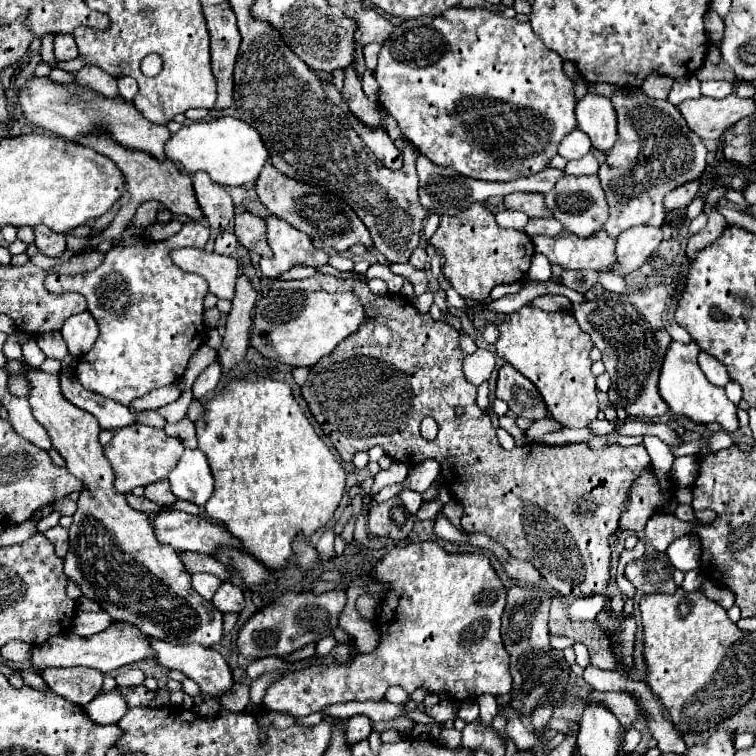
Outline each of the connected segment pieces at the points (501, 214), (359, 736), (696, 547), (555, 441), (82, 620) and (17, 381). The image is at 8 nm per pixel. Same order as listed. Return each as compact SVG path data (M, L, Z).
M498 211L496 213L496 223L504 229L518 229L518 231L524 231L524 225L528 223L528 217L522 213L522 211Z
M354 715L348 721L348 729L346 729L346 743L352 747L356 741L368 739L370 735L370 719L366 715Z
M690 533L684 537L678 537L676 541L672 541L666 549L666 555L670 559L670 563L688 573L692 569L700 567L700 555L702 555L702 545L700 545L700 537Z
M562 429L560 433L548 433L542 437L542 443L547 445L566 445L592 439L594 435L588 429Z
M100 611L98 615L74 615L72 629L74 629L74 633L88 637L88 635L104 631L106 627L110 627L114 623L116 623L116 619L112 619L112 617L108 617L108 613Z
M10 375L8 379L8 391L16 397L24 397L30 393L30 387L28 387L28 381L21 375Z

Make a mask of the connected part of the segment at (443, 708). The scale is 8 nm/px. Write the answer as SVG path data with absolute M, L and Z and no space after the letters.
M448 701L446 705L434 705L434 707L424 707L424 711L428 715L432 715L436 721L448 721L448 719L456 719L458 717L458 707L456 703Z

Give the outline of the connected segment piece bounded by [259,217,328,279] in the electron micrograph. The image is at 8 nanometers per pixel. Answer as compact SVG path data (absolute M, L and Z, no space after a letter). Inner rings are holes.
M266 217L268 225L268 241L274 251L274 257L262 257L259 266L264 277L278 277L282 271L288 271L294 265L324 265L328 261L328 253L314 247L310 237L286 221L278 217Z

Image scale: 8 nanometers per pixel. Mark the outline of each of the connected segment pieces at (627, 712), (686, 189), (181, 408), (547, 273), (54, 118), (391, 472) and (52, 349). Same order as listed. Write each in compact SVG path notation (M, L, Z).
M592 691L586 697L586 705L590 705L590 703L600 703L606 709L610 709L618 717L622 727L630 727L636 721L636 717L640 717L638 703L628 693L600 693L600 691Z
M690 181L688 185L680 185L680 187L672 189L672 193L668 193L668 197L664 197L664 207L668 211L688 207L692 203L692 199L696 197L698 187L700 187L700 181Z
M186 389L184 395L178 401L174 401L174 403L158 409L158 413L162 413L168 423L178 423L180 419L186 417L186 411L188 411L190 401L192 401L192 393L190 393L190 389Z
M534 254L526 277L530 281L548 281L552 277L548 258L542 254Z
M32 77L26 81L26 85L20 89L20 105L26 115L26 119L42 129L48 129L64 139L74 141L78 135L90 133L90 131L106 131L110 133L118 143L130 149L142 149L156 159L166 159L164 155L164 143L170 139L170 131L166 125L156 125L142 117L142 113L128 101L122 99L108 99L96 91L78 87L76 83L58 85L52 83L48 77Z
M394 461L386 471L378 471L376 477L374 477L374 485L370 489L370 497L376 495L382 487L386 485L394 485L394 483L400 483L404 481L408 475L408 465L406 463L400 463L400 461Z
M50 331L50 333L38 335L36 341L38 341L38 347L42 349L42 353L50 359L62 361L68 355L68 347L66 347L66 341L60 331Z

